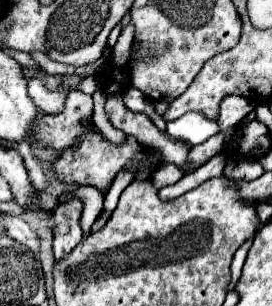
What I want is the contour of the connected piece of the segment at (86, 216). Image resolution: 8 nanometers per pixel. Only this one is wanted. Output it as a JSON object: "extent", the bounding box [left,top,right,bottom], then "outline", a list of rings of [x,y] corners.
{"extent":[58,186,103,232],"outline":[[[83,186],[71,194],[63,194],[58,197],[59,200],[70,200],[71,198],[81,198],[85,200],[85,206],[83,206],[83,214],[81,214],[81,228],[85,232],[91,230],[91,226],[95,224],[95,220],[101,216],[103,212],[103,194],[93,188],[93,186]]]}

